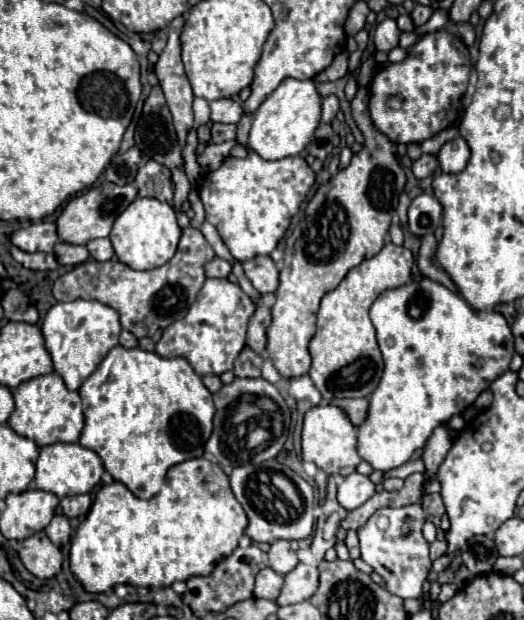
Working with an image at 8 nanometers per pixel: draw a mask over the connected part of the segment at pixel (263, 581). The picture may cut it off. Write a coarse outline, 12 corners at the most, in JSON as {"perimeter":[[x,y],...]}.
{"perimeter":[[272,568],[256,576],[254,598],[276,600],[284,578]]}

